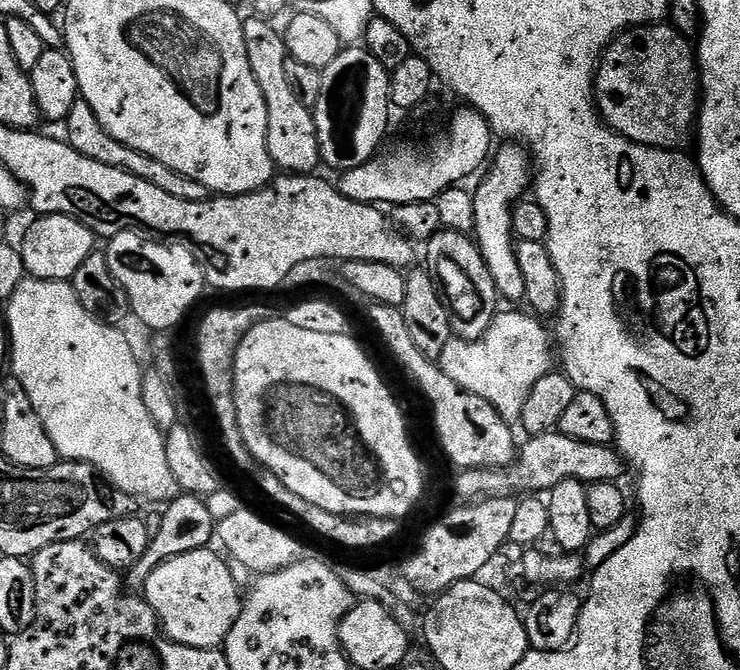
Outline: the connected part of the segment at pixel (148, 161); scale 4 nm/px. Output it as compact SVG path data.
M78 99L74 102L74 106L70 106L66 127L68 127L66 142L71 148L78 150L78 154L94 158L94 162L102 162L102 166L121 168L146 182L154 182L158 190L166 190L166 194L174 194L174 198L182 198L186 202L202 202L209 199L208 188L194 182L194 178L186 178L178 174L178 170L170 170L170 166L118 142L118 138L111 136L102 126L102 122L98 122L98 114L94 114L94 110L90 110L90 106L84 100Z

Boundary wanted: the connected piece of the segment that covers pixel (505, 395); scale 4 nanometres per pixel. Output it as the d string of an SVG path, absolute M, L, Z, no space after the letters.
M497 311L490 326L479 338L449 340L438 361L444 372L458 382L458 386L470 394L478 394L478 398L486 398L486 402L490 402L490 406L494 406L494 410L498 410L498 414L509 422L519 421L535 383L554 368L554 344L549 329L547 332L535 315L524 312Z

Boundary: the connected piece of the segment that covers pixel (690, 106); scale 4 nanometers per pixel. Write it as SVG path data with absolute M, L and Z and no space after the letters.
M657 22L646 24L638 28L630 28L627 32L621 32L600 57L599 65L596 69L596 82L594 85L594 95L596 106L600 113L601 120L612 128L620 136L625 136L628 140L633 140L639 144L645 144L651 148L667 148L669 150L680 146L684 139L691 137L694 132L694 125L698 119L698 105L700 102L700 70L696 62L696 50L693 41L684 35L668 22Z

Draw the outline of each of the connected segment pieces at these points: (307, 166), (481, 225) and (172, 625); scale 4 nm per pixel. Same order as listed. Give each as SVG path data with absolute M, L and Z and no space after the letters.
M250 18L244 20L244 37L246 38L246 54L250 58L250 70L254 70L254 78L266 98L266 110L268 111L268 149L273 165L277 169L288 174L312 174L321 167L320 143L316 137L316 117L313 109L302 106L294 90L290 87L290 81L286 78L286 62L290 58L288 47L284 41L281 29L272 25L268 18Z
M506 144L506 147L504 147L496 156L493 157L493 160L491 161L491 164L489 165L489 168L485 171L486 176L483 178L482 182L479 184L476 192L473 191L472 197L474 201L475 206L475 230L474 230L474 238L477 242L477 248L480 249L480 253L483 256L483 260L486 262L487 269L490 270L490 278L494 278L494 286L496 287L499 299L501 301L504 300L518 300L518 302L524 300L524 295L526 294L526 282L522 278L522 270L519 268L518 260L516 258L516 250L515 250L515 241L514 241L514 233L512 231L512 209L516 206L517 202L527 193L525 192L527 186L529 189L531 180L532 180L532 163L531 159L529 158L529 155L525 152L525 149L523 147L520 147L516 144Z
M211 547L162 562L142 586L143 599L156 612L168 639L191 648L219 649L240 613L242 588L235 584L228 561Z

